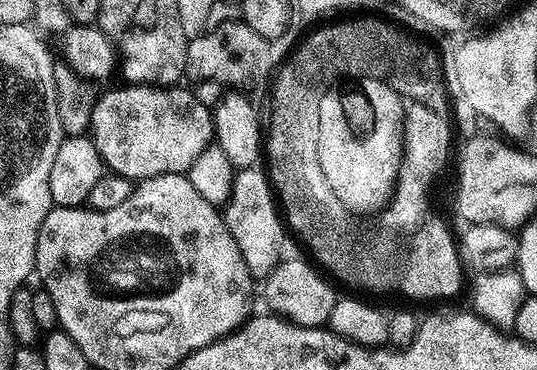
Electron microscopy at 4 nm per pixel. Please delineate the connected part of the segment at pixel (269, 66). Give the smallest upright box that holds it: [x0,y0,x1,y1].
[186,18,276,90]

